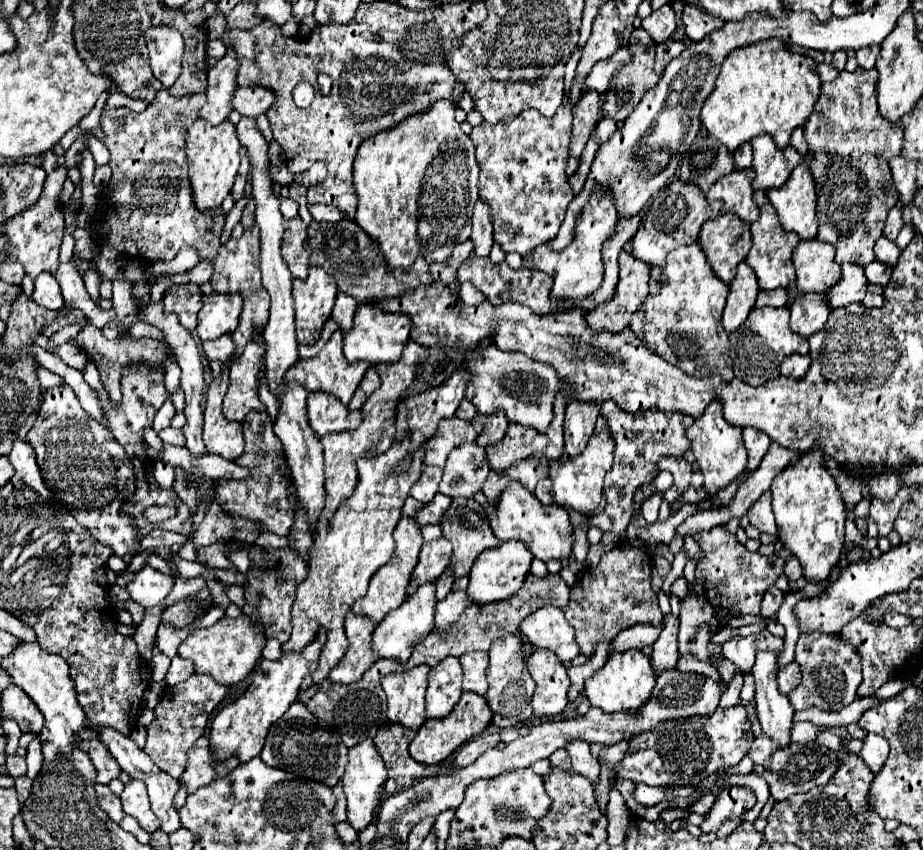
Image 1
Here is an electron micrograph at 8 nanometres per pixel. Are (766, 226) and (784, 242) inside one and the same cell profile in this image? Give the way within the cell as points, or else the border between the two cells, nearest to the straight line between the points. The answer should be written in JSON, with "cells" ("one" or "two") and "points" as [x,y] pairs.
{"cells":"one","points":[[776,234]]}

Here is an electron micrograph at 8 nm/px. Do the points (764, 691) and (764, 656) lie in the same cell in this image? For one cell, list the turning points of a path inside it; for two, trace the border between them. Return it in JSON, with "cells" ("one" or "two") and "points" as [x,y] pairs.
{"cells":"one","points":[[763,674]]}

